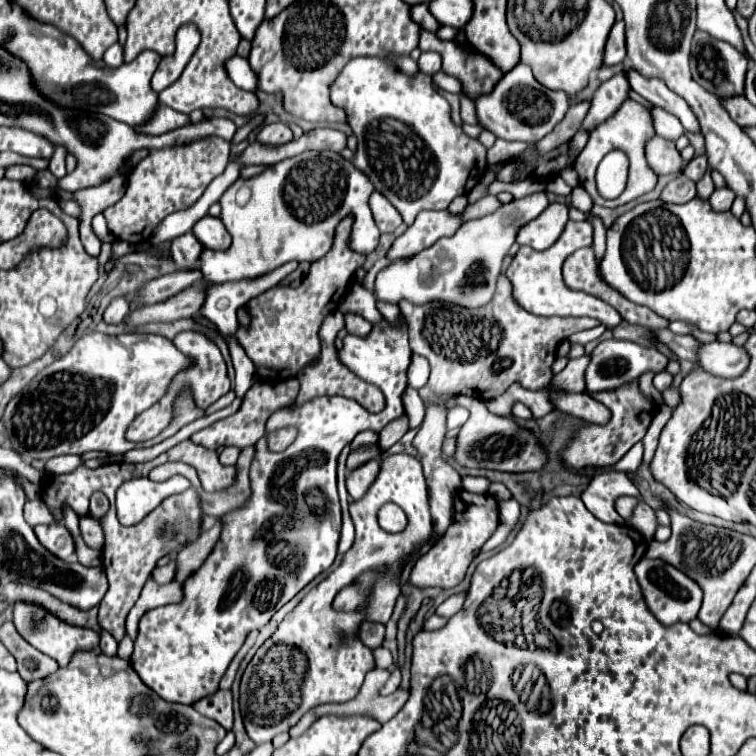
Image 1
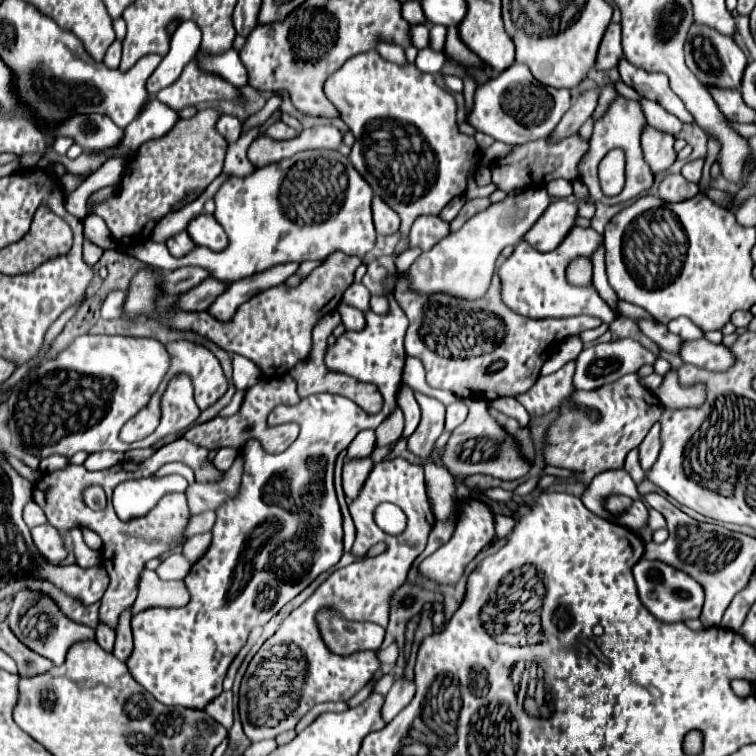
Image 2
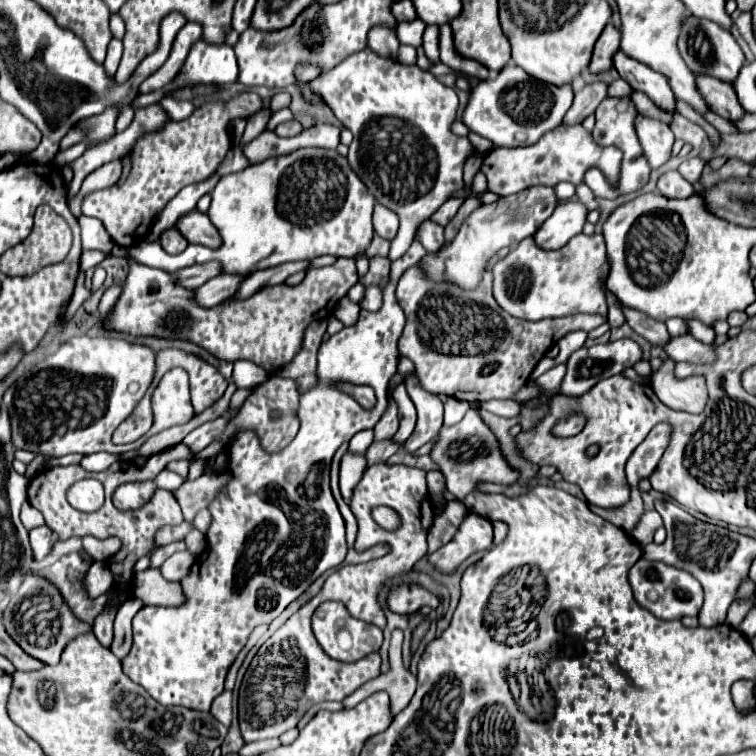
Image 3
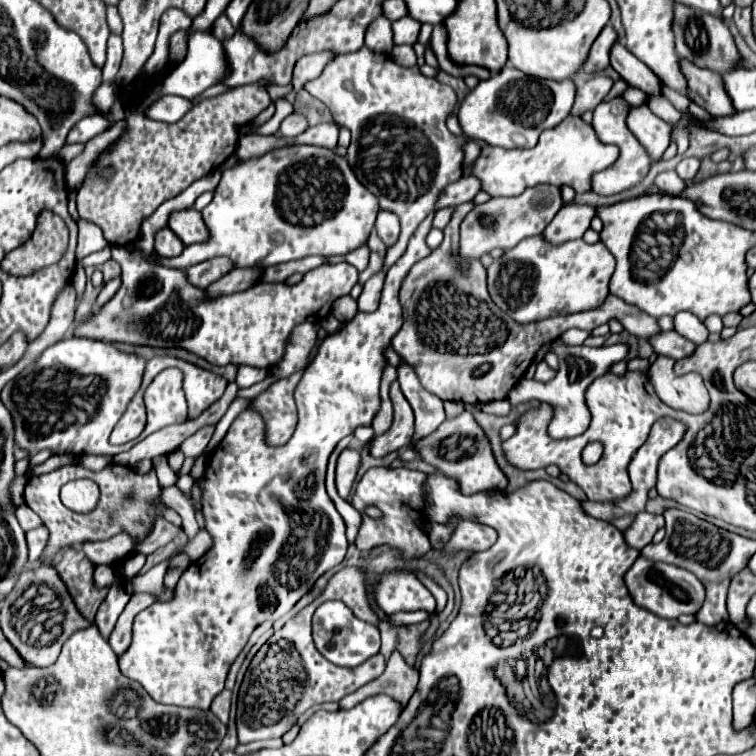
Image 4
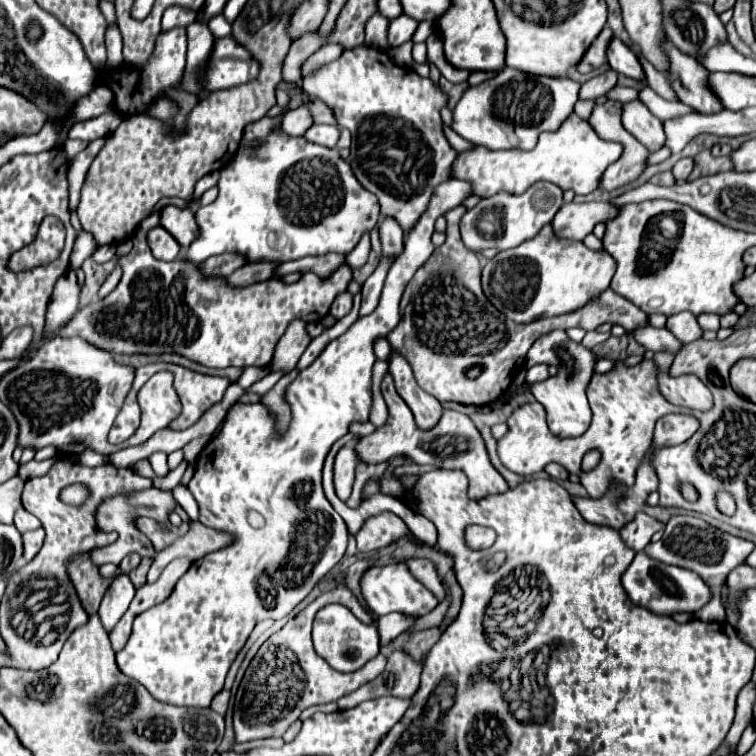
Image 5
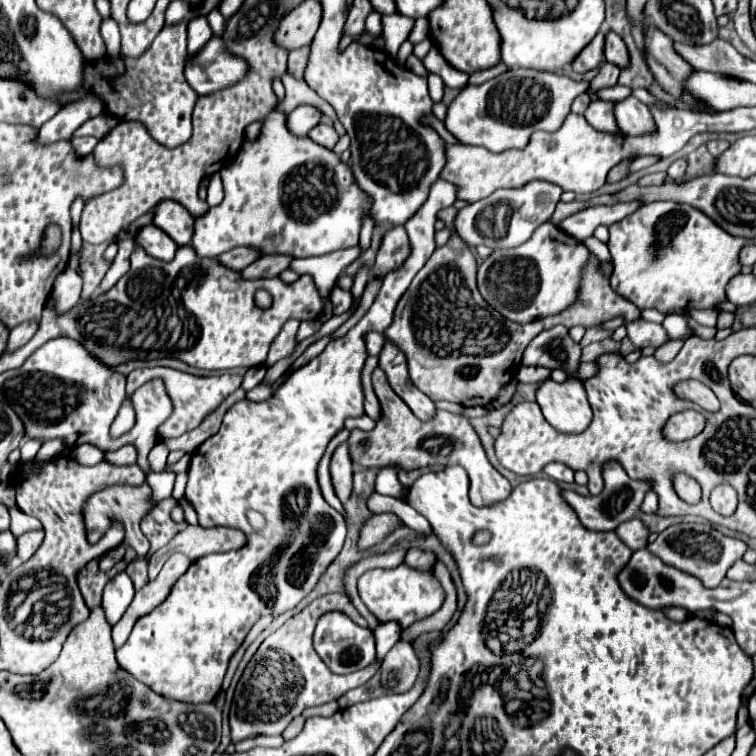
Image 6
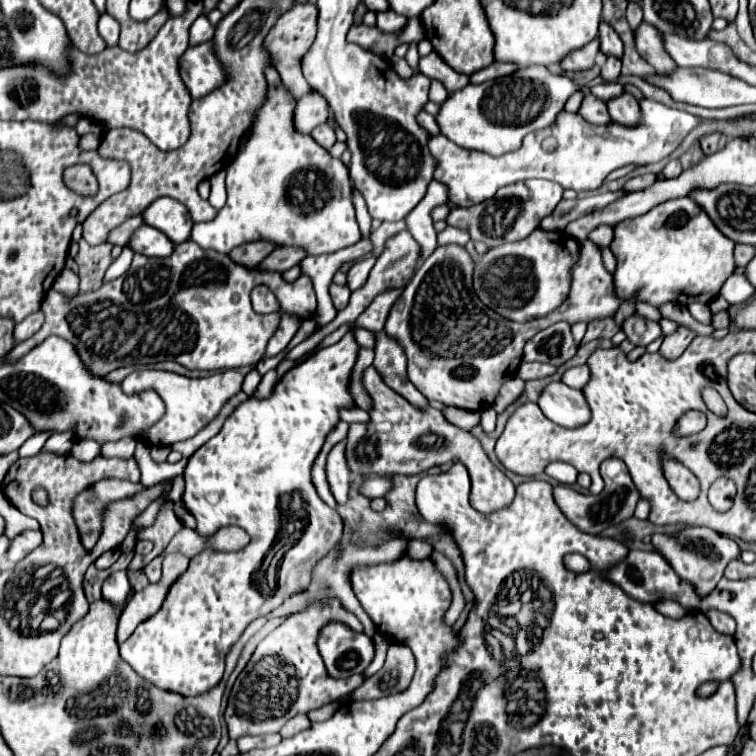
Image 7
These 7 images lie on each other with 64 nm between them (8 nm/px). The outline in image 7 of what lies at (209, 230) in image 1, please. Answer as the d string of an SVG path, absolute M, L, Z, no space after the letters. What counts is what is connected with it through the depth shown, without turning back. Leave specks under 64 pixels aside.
M156 198L142 214L144 224L164 232L174 244L186 242L192 230L192 220L184 204L172 198Z

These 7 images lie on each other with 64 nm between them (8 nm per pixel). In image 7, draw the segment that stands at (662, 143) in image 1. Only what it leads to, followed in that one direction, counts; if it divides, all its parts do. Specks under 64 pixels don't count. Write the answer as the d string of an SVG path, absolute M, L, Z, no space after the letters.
M624 92L624 94L616 96L616 98L610 98L606 102L606 106L608 106L610 118L624 124L624 126L634 126L640 120L638 100L628 92Z

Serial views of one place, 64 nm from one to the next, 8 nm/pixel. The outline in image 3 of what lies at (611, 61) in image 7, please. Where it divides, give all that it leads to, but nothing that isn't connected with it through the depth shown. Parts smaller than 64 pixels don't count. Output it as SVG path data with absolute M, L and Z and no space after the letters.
M590 82L590 84L586 84L574 96L574 104L568 110L568 114L564 118L564 124L580 124L588 114L594 114L598 104L606 98L606 92L608 92L606 82Z

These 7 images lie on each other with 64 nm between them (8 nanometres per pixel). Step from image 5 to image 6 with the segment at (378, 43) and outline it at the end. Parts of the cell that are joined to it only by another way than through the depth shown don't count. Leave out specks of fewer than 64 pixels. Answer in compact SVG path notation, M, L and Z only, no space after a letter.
M370 12L368 18L366 18L366 30L372 34L372 36L380 36L382 30L380 30L380 14L378 12Z

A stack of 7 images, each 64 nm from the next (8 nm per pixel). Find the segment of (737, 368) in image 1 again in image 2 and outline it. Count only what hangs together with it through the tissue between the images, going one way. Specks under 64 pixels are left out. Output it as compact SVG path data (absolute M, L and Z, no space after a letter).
M684 340L678 356L686 364L694 364L706 370L728 370L734 364L730 350L722 344L712 344L708 340Z

